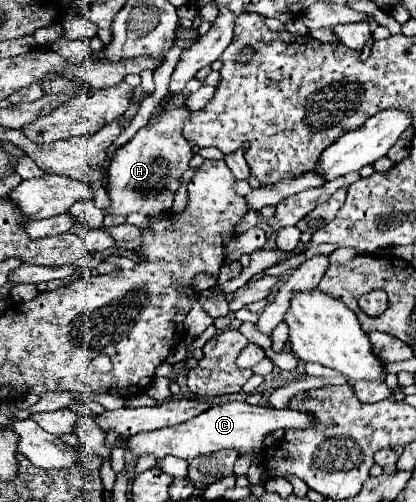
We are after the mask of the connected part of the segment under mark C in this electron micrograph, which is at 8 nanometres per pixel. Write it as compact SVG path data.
M231 401L223 405L213 405L205 413L173 427L157 429L157 431L145 431L141 435L133 435L133 439L127 439L127 447L133 453L133 457L155 457L157 461L173 455L179 459L193 459L197 455L205 455L219 449L237 449L239 453L245 451L261 451L263 439L267 433L275 429L307 429L313 427L313 417L307 413L299 413L293 409L273 409L273 407L261 407L261 405L249 405L241 401Z

